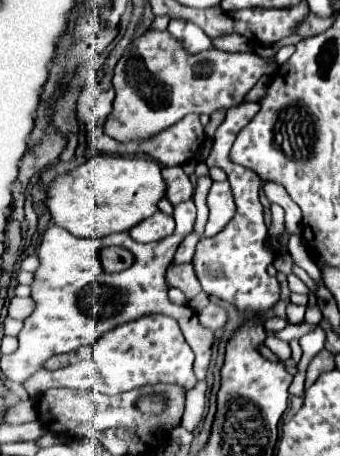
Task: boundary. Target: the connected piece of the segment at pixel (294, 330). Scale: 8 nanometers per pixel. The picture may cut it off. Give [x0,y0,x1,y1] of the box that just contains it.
[276,322,316,342]

